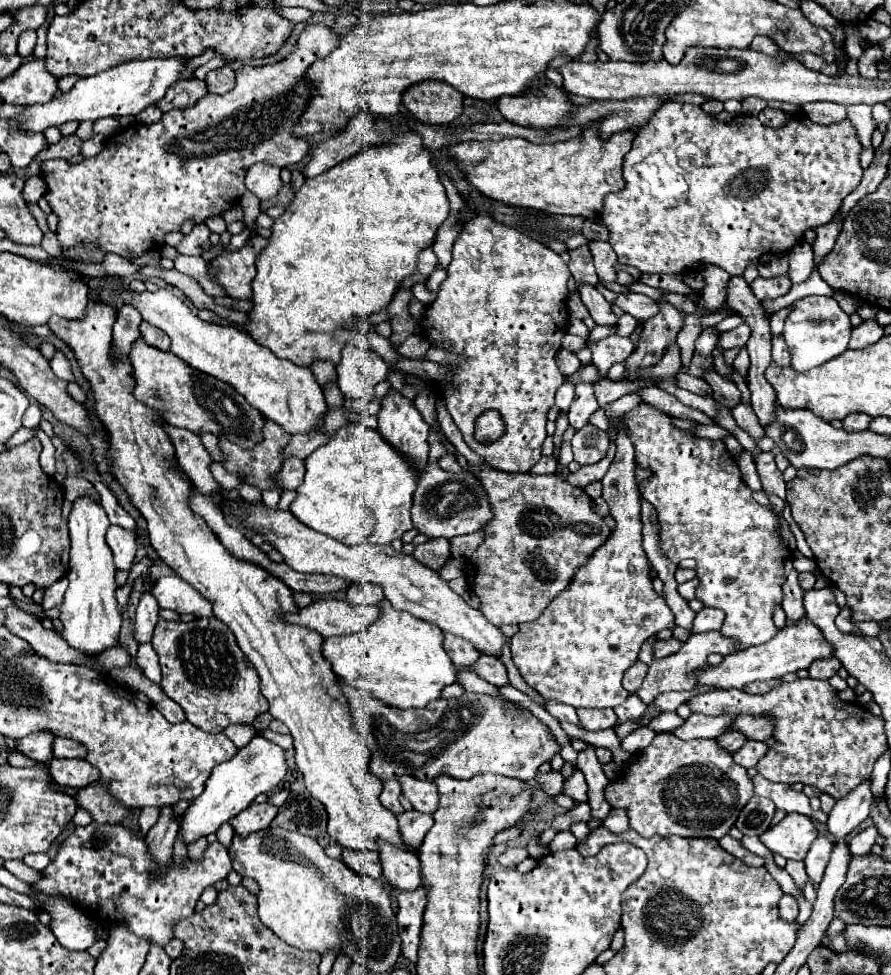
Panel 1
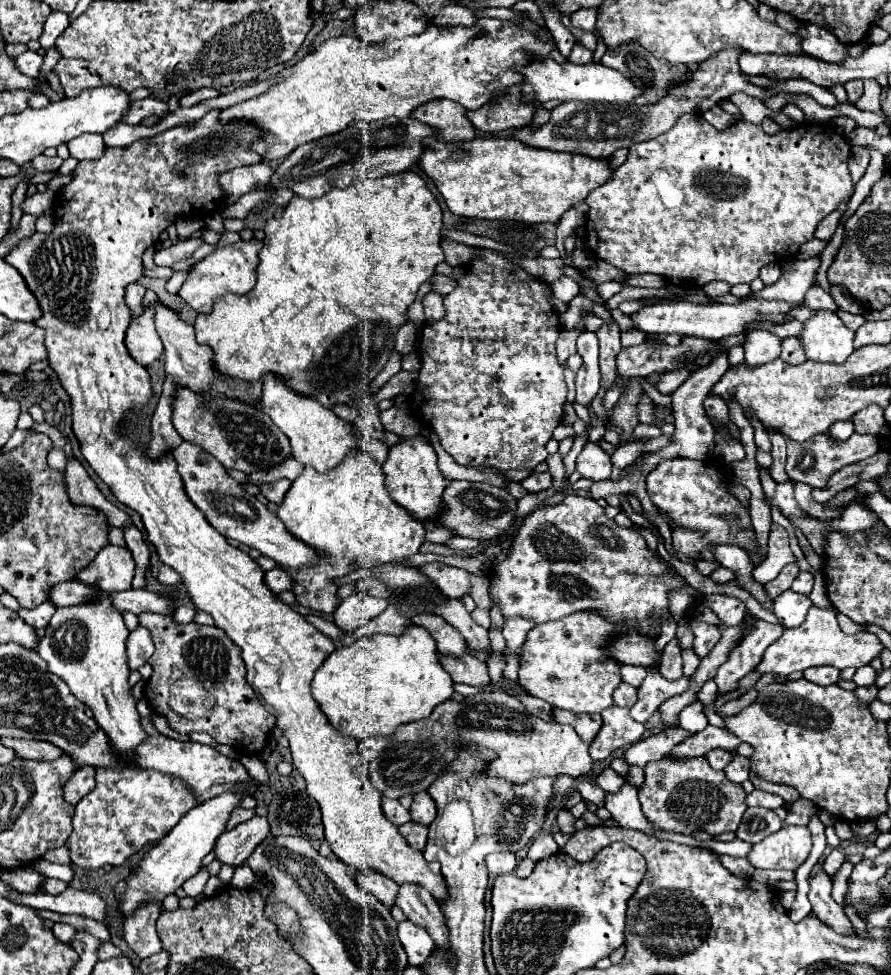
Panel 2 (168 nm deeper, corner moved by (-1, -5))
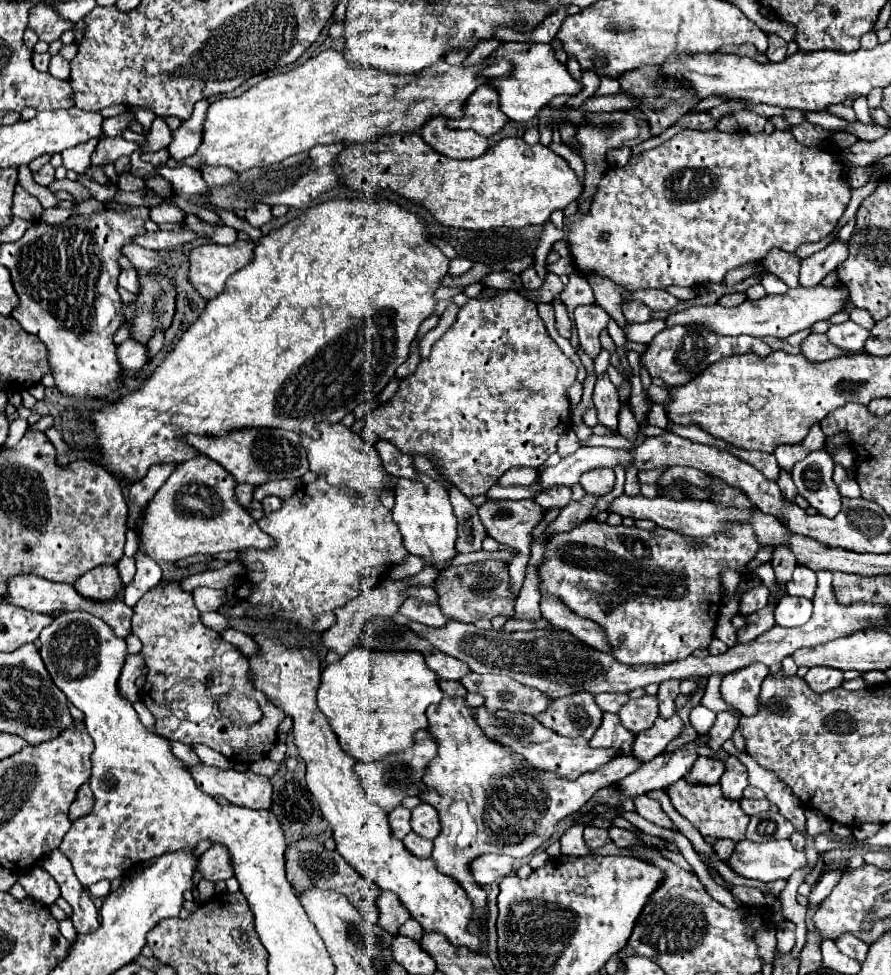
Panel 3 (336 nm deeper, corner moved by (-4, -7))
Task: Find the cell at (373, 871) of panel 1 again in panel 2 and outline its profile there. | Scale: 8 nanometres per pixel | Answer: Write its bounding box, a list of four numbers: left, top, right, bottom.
[355,872,399,908]

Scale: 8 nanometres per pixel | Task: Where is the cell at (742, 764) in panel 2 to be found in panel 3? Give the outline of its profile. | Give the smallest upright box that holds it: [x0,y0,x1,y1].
[720,756,748,800]

